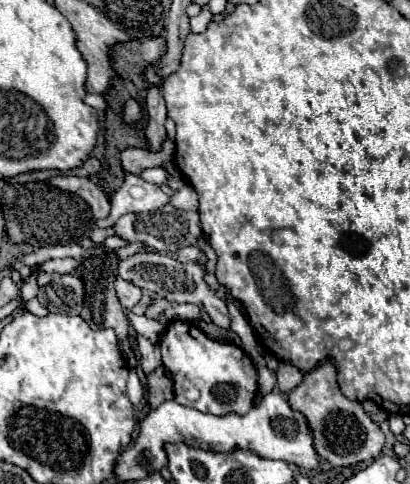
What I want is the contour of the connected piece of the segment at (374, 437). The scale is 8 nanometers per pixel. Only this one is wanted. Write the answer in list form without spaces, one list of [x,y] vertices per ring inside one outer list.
[[[326,362],[320,364],[312,374],[306,374],[302,384],[288,394],[292,410],[304,414],[310,434],[314,438],[314,450],[324,458],[332,468],[346,468],[380,456],[384,448],[384,434],[376,422],[364,412],[360,402],[348,400],[340,394],[336,386],[336,368]]]

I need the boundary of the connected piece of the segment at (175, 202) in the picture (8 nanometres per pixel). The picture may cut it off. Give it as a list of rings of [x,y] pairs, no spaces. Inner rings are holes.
[[[184,186],[178,192],[172,192],[170,196],[170,204],[178,210],[198,210],[198,196],[192,190],[192,186]]]

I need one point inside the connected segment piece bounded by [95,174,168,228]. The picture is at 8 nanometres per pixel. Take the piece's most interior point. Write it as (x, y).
(136, 195)

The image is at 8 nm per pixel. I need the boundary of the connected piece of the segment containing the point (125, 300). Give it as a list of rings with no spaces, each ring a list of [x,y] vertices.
[[[120,276],[116,278],[114,282],[114,288],[116,288],[116,294],[118,294],[118,300],[124,308],[132,308],[140,298],[142,298],[142,290],[138,286],[132,286],[128,282],[124,282]]]

